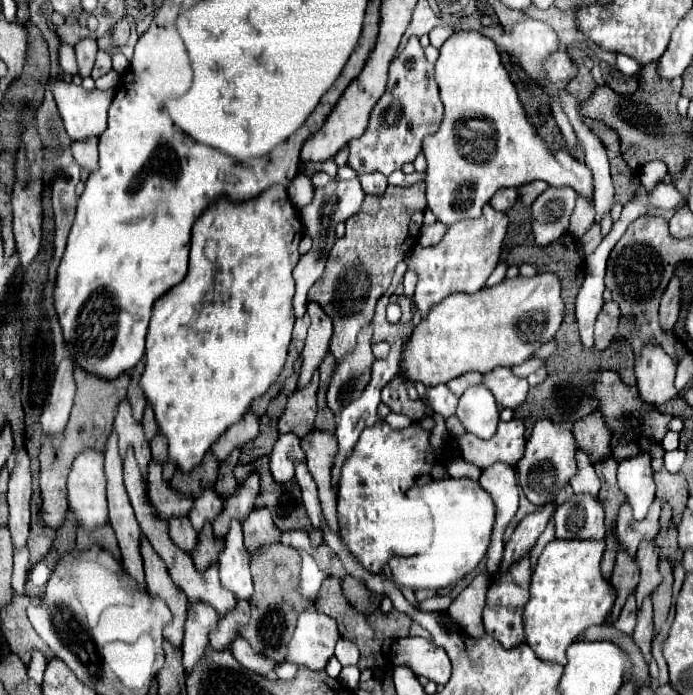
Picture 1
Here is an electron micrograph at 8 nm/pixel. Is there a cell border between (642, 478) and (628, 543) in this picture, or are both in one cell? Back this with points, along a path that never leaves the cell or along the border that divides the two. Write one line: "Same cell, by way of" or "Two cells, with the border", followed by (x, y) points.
Two cells, with the border (626, 502), (632, 509), (633, 517), (636, 520), (641, 520), (647, 516), (651, 505), (656, 500)

